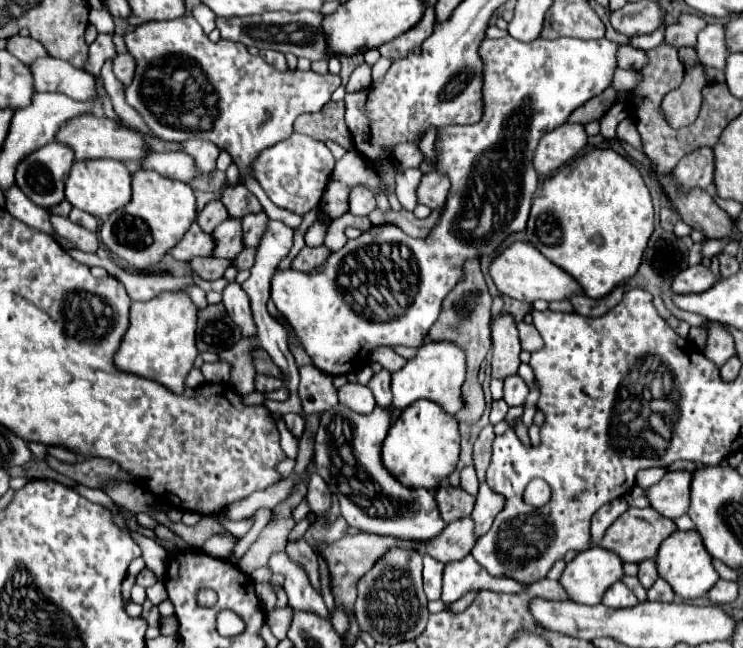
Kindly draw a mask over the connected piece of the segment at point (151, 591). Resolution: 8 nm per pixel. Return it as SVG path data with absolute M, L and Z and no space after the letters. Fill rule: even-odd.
M155 583L153 587L147 589L147 599L153 603L153 605L159 605L161 601L167 599L167 591L163 587L163 583Z

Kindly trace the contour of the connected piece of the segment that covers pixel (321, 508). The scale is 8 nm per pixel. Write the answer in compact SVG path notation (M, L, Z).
M311 459L309 465L307 465L307 477L309 477L309 481L307 481L309 491L307 491L305 499L309 501L311 511L313 511L317 517L321 517L321 515L329 509L329 505L331 505L331 491L329 491L329 487L327 487L327 483L323 483L323 479L319 477L319 473L315 471L313 459Z

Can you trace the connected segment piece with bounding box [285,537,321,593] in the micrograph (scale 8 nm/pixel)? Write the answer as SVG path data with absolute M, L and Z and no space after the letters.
M295 539L295 541L289 541L287 547L285 547L285 553L297 561L309 575L309 581L313 585L313 589L317 589L321 593L321 581L319 581L319 563L317 563L317 553L313 551L313 547L303 539Z

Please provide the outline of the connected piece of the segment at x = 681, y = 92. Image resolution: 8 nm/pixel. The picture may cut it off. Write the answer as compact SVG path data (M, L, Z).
M699 65L699 67L687 67L687 69L685 69L685 79L683 79L683 83L681 83L677 89L669 91L669 93L663 97L663 111L671 117L669 123L671 123L673 127L683 127L683 125L691 125L691 123L693 123L693 119L697 117L699 107L701 107L701 89L703 89L705 85L707 85L707 77L705 77L703 67L701 67L701 65Z

